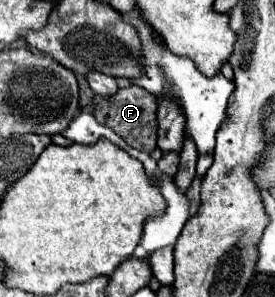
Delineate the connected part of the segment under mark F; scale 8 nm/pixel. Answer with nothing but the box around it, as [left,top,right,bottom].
[92,84,158,154]

